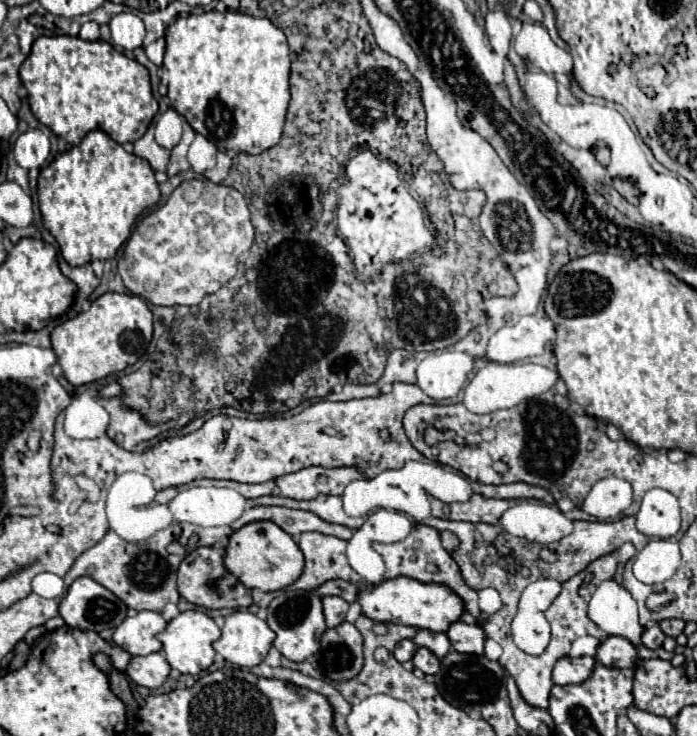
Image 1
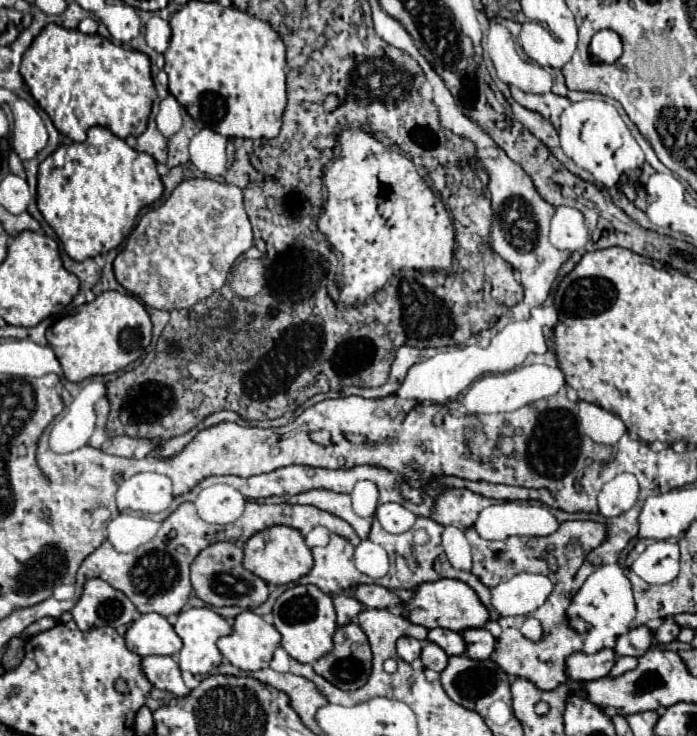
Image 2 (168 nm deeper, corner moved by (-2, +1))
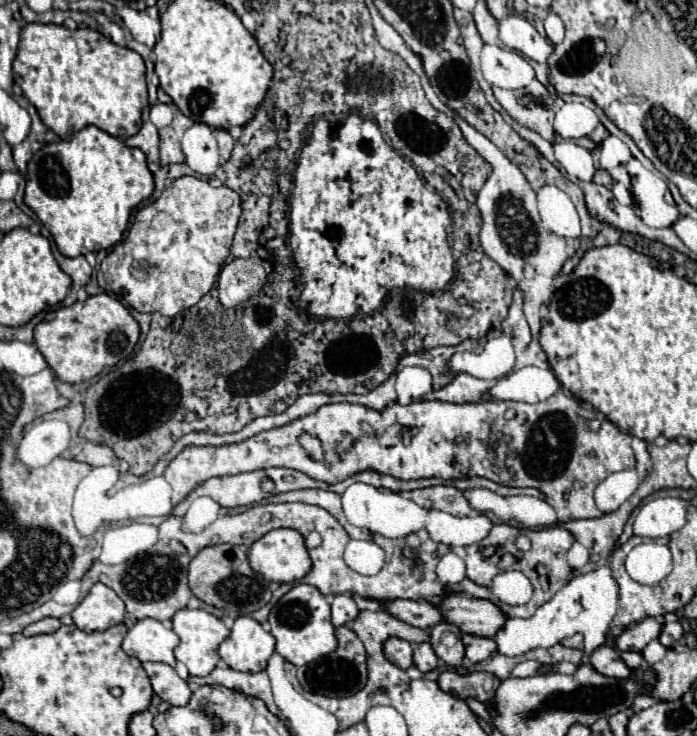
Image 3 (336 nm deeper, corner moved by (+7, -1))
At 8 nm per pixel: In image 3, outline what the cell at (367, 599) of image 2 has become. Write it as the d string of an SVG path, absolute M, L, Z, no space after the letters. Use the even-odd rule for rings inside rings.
M386 599L380 603L384 605L386 613L390 613L392 617L420 629L430 629L434 627L434 623L442 621L442 617L438 615L438 609L430 603L420 603L420 601L410 601L410 599Z

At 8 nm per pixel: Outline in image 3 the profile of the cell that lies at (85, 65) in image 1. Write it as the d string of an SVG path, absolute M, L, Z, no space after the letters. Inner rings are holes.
M26 25L14 59L14 81L36 107L44 125L64 141L88 125L118 139L128 139L140 131L142 107L148 101L144 61L136 51L114 45L94 29L70 31L64 25Z

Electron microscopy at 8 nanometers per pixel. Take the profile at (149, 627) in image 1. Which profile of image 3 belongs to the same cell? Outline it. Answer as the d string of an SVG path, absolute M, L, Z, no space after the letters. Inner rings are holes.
M140 619L126 633L122 649L140 661L162 661L174 665L174 647L178 645L178 635L164 627L156 619Z

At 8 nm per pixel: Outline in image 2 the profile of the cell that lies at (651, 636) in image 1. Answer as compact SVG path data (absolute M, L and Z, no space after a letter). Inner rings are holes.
M667 617L663 621L663 625L655 631L655 639L657 639L659 645L665 645L665 643L675 641L677 635L679 635L679 631L681 631L681 627L675 623L675 617Z

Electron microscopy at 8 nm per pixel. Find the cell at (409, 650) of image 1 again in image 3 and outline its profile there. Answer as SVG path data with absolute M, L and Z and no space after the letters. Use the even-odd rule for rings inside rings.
M390 637L384 643L384 655L390 663L398 665L400 669L408 669L412 665L412 645L404 639Z

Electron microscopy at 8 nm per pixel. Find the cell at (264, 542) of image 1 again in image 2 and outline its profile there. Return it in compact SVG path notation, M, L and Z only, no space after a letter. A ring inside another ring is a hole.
M275 525L275 527L269 527L265 531L255 533L245 543L243 565L245 565L245 569L259 575L269 585L287 585L287 583L301 579L303 575L307 575L311 571L313 557L311 557L311 549L307 547L303 535L297 529L285 527L285 525Z

